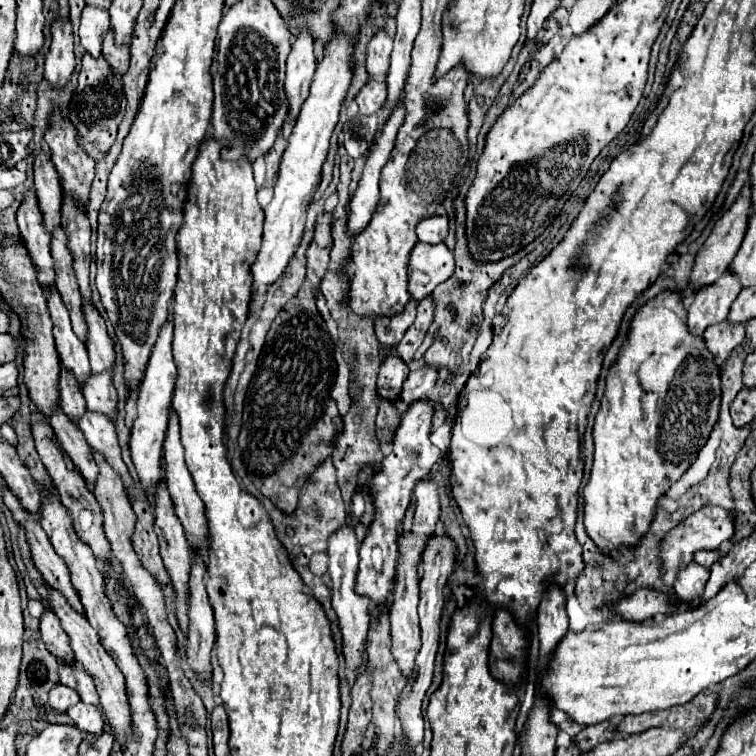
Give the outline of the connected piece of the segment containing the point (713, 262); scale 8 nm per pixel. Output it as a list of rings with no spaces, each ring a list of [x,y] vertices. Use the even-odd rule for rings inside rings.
[[[745,186],[745,190],[737,196],[733,206],[717,220],[711,236],[707,238],[707,242],[703,244],[703,248],[697,254],[697,260],[695,260],[695,266],[693,266],[693,274],[691,274],[691,284],[695,288],[713,284],[729,268],[731,260],[735,258],[737,250],[741,248],[741,242],[743,242],[743,236],[745,236],[745,230],[747,230],[749,214],[751,214],[751,192],[749,192],[749,186]]]

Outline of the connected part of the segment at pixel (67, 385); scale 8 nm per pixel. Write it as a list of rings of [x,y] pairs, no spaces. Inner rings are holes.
[[[61,366],[59,386],[61,386],[61,410],[69,416],[69,420],[79,422],[79,418],[87,412],[85,400],[79,386],[75,384],[75,378],[63,366]]]

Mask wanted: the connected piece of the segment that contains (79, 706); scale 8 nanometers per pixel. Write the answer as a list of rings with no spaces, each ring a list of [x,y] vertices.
[[[79,700],[75,706],[71,706],[67,710],[67,714],[71,716],[73,724],[77,728],[81,728],[85,734],[99,736],[103,732],[103,716],[101,716],[101,710],[97,706],[85,704],[83,700]]]

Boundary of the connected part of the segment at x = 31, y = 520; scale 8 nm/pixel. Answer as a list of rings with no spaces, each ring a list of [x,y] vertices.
[[[5,490],[5,496],[3,496],[7,508],[13,512],[15,520],[27,528],[27,538],[29,538],[29,544],[31,544],[31,554],[33,554],[33,562],[35,566],[41,570],[43,578],[47,580],[47,584],[51,584],[55,590],[59,590],[67,602],[71,604],[73,610],[81,612],[85,616],[85,610],[83,610],[83,604],[81,604],[81,596],[79,592],[75,590],[75,586],[71,584],[71,578],[69,578],[69,570],[67,570],[67,564],[63,558],[59,558],[55,552],[53,552],[53,546],[45,534],[45,530],[41,528],[41,524],[37,522],[37,516],[31,516],[29,512],[25,512],[21,508],[21,504],[17,502],[17,498]]]

